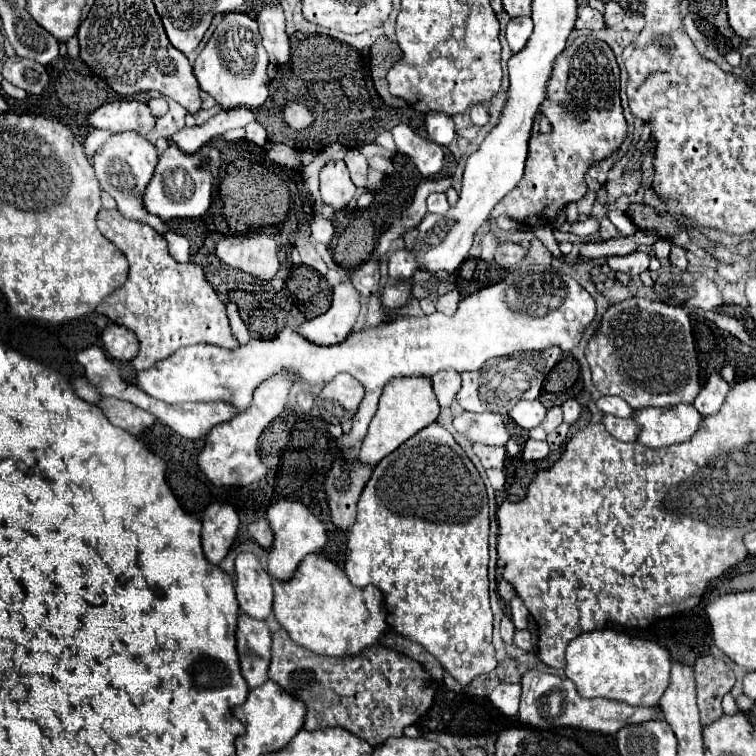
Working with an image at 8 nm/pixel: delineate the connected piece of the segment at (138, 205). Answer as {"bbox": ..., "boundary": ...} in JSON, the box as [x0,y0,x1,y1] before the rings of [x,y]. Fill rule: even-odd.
{"bbox":[94,133,168,235],"boundary":[[[116,133],[94,155],[94,169],[96,169],[96,177],[100,181],[100,187],[114,197],[114,201],[118,203],[118,211],[126,219],[146,223],[152,229],[156,229],[160,235],[166,235],[168,233],[166,223],[162,219],[158,219],[158,215],[150,215],[142,207],[142,191],[146,191],[146,183],[150,183],[150,175],[154,175],[156,165],[158,165],[156,147],[138,133]]]}

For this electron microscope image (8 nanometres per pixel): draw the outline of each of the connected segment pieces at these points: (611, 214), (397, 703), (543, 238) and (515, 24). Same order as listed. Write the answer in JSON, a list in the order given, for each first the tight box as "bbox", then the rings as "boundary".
[{"bbox":[608,211,637,236],"boundary":[[[608,211],[608,218],[624,236],[633,236],[637,231],[636,226],[632,224],[624,212]]]},{"bbox":[268,629,436,747],"boundary":[[[286,629],[272,635],[268,679],[306,705],[306,731],[342,727],[368,741],[372,747],[384,743],[392,735],[402,735],[406,725],[416,723],[430,709],[436,691],[436,681],[430,673],[400,651],[374,645],[356,657],[322,657],[296,645]]]},{"bbox":[533,225,561,260],"boundary":[[[550,225],[535,228],[533,230],[535,236],[551,251],[553,256],[560,260],[561,251],[559,249],[559,244],[557,243],[553,228]]]},{"bbox":[506,17,534,53],"boundary":[[[530,17],[510,19],[510,23],[506,27],[506,39],[508,39],[508,45],[510,45],[512,53],[518,53],[526,47],[526,41],[530,39],[532,29],[534,29],[534,25],[532,25]]]}]

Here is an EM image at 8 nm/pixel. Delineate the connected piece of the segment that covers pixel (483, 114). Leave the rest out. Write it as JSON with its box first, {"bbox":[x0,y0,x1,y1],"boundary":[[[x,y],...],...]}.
{"bbox":[470,103,488,127],"boundary":[[[480,103],[474,105],[474,107],[470,109],[470,119],[472,119],[472,123],[478,125],[478,127],[486,125],[486,123],[488,123],[488,111],[486,111],[486,107],[480,105]]]}

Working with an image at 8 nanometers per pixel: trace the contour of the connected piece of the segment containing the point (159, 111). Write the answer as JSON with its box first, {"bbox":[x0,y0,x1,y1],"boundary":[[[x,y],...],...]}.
{"bbox":[148,97,169,117],"boundary":[[[164,97],[151,99],[148,102],[148,106],[155,117],[165,115],[169,109],[168,103]]]}

